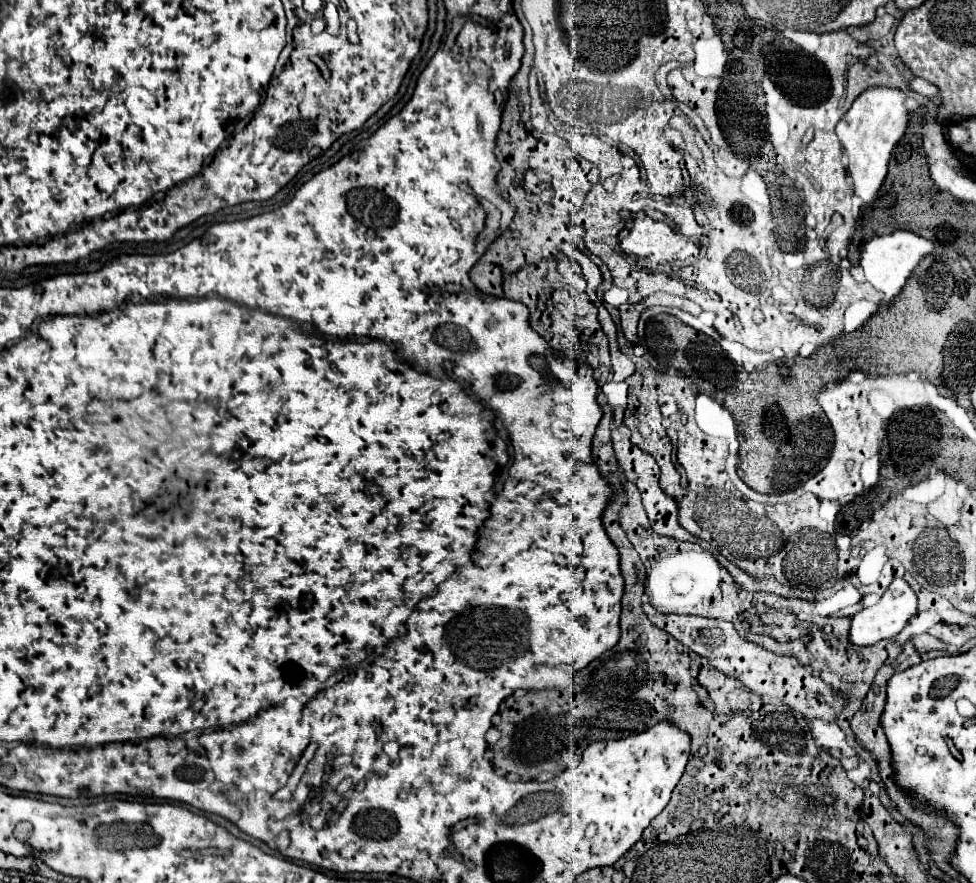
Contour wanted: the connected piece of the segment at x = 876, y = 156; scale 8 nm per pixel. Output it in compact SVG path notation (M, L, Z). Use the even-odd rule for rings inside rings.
M869 87L851 105L851 109L837 123L837 137L849 155L847 171L853 177L853 189L863 199L871 203L887 175L887 163L891 151L909 127L909 109L905 105L907 95L897 87Z

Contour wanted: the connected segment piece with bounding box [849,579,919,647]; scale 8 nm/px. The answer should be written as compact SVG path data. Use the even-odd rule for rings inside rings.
M895 579L889 585L889 589L883 593L883 597L881 597L881 601L877 605L865 607L853 617L851 631L849 631L849 641L855 643L855 645L865 647L865 645L873 645L877 641L895 637L909 623L909 619L913 615L917 615L917 605L919 605L919 599L917 599L915 591L909 587L909 583L905 579Z

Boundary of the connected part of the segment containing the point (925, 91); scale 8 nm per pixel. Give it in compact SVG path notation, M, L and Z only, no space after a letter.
M915 77L909 80L908 84L911 90L920 93L924 96L931 98L939 97L939 91L937 87L920 77Z

